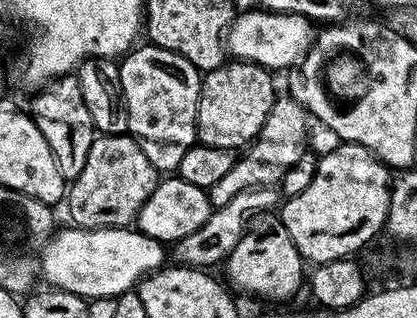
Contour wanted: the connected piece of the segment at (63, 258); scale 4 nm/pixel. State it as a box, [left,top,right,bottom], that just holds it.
[40,227,166,299]

